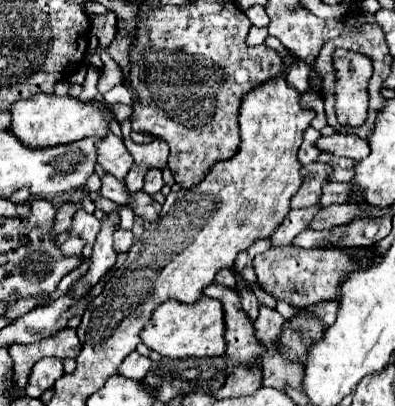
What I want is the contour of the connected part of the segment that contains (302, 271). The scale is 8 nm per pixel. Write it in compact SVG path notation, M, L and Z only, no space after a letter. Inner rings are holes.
M278 247L270 249L262 255L254 257L254 271L258 275L258 285L266 293L270 293L276 301L286 301L294 309L310 307L318 301L328 301L332 297L340 297L340 283L346 275L356 269L366 269L370 259L370 249L356 249L360 251L360 263L350 261L344 249L310 249L302 251L298 247Z

